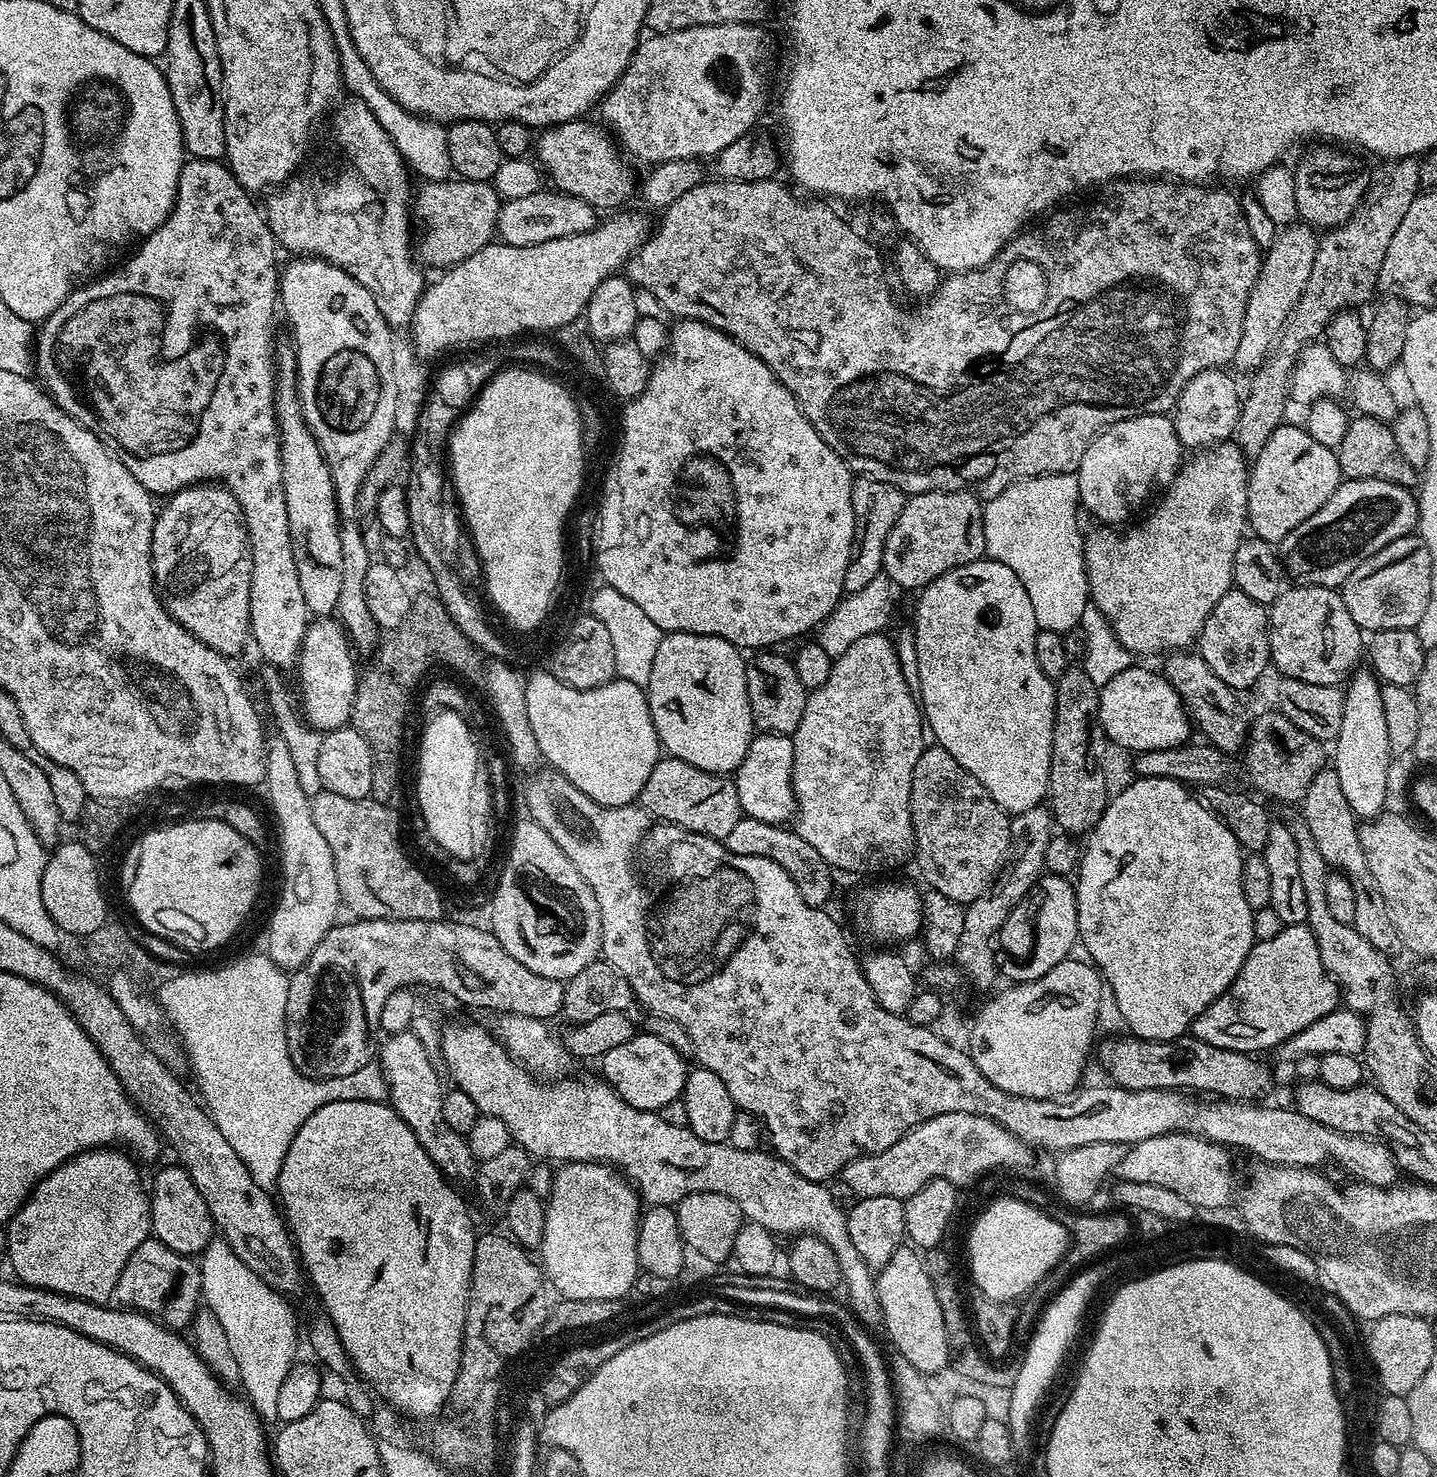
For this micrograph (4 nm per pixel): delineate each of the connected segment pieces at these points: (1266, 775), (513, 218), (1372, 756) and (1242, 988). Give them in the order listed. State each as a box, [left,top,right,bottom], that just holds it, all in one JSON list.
[[1242,710,1326,802],[496,190,598,246],[1334,671,1394,821],[1190,923,1341,1054]]

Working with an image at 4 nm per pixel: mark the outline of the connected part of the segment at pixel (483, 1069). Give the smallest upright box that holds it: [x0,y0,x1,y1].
[439,1024,884,1334]

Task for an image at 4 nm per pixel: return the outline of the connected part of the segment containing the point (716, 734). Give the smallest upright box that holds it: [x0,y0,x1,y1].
[646,632,754,774]

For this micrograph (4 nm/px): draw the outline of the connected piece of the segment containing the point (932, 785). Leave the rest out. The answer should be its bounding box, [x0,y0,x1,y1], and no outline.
[910,746,1009,904]

